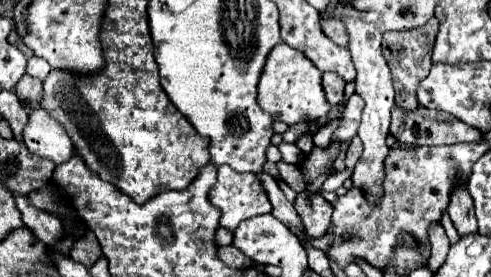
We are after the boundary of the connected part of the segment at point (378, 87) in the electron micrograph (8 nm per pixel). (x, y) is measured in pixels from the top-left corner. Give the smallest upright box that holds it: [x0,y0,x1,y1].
[345,16,395,206]

